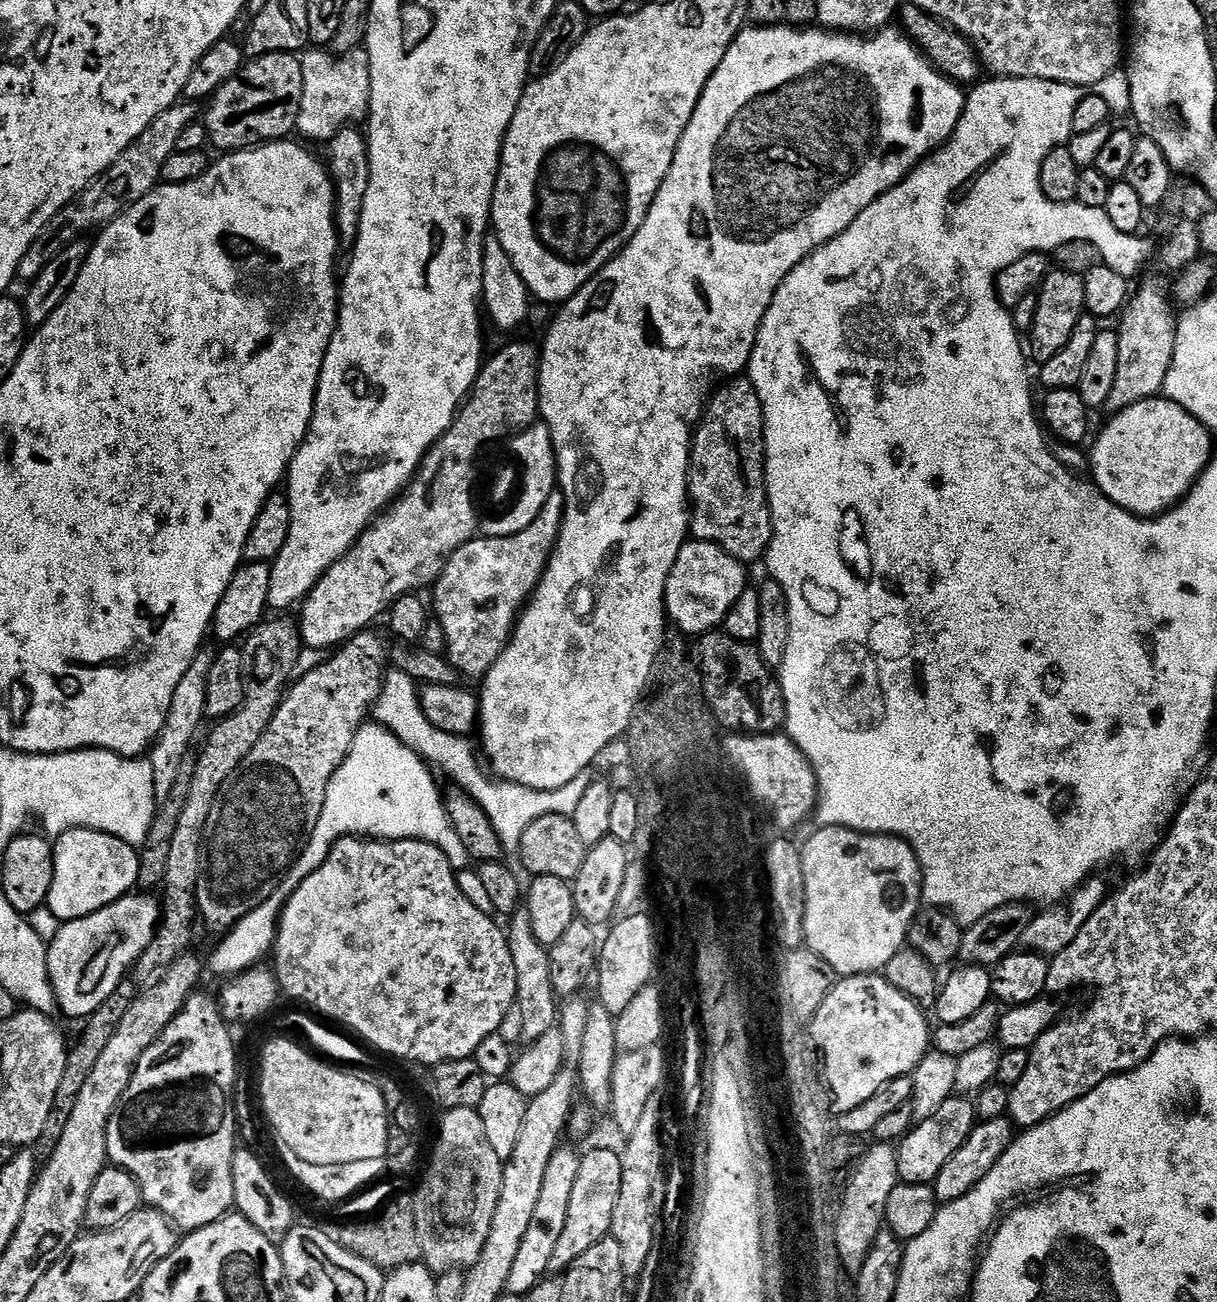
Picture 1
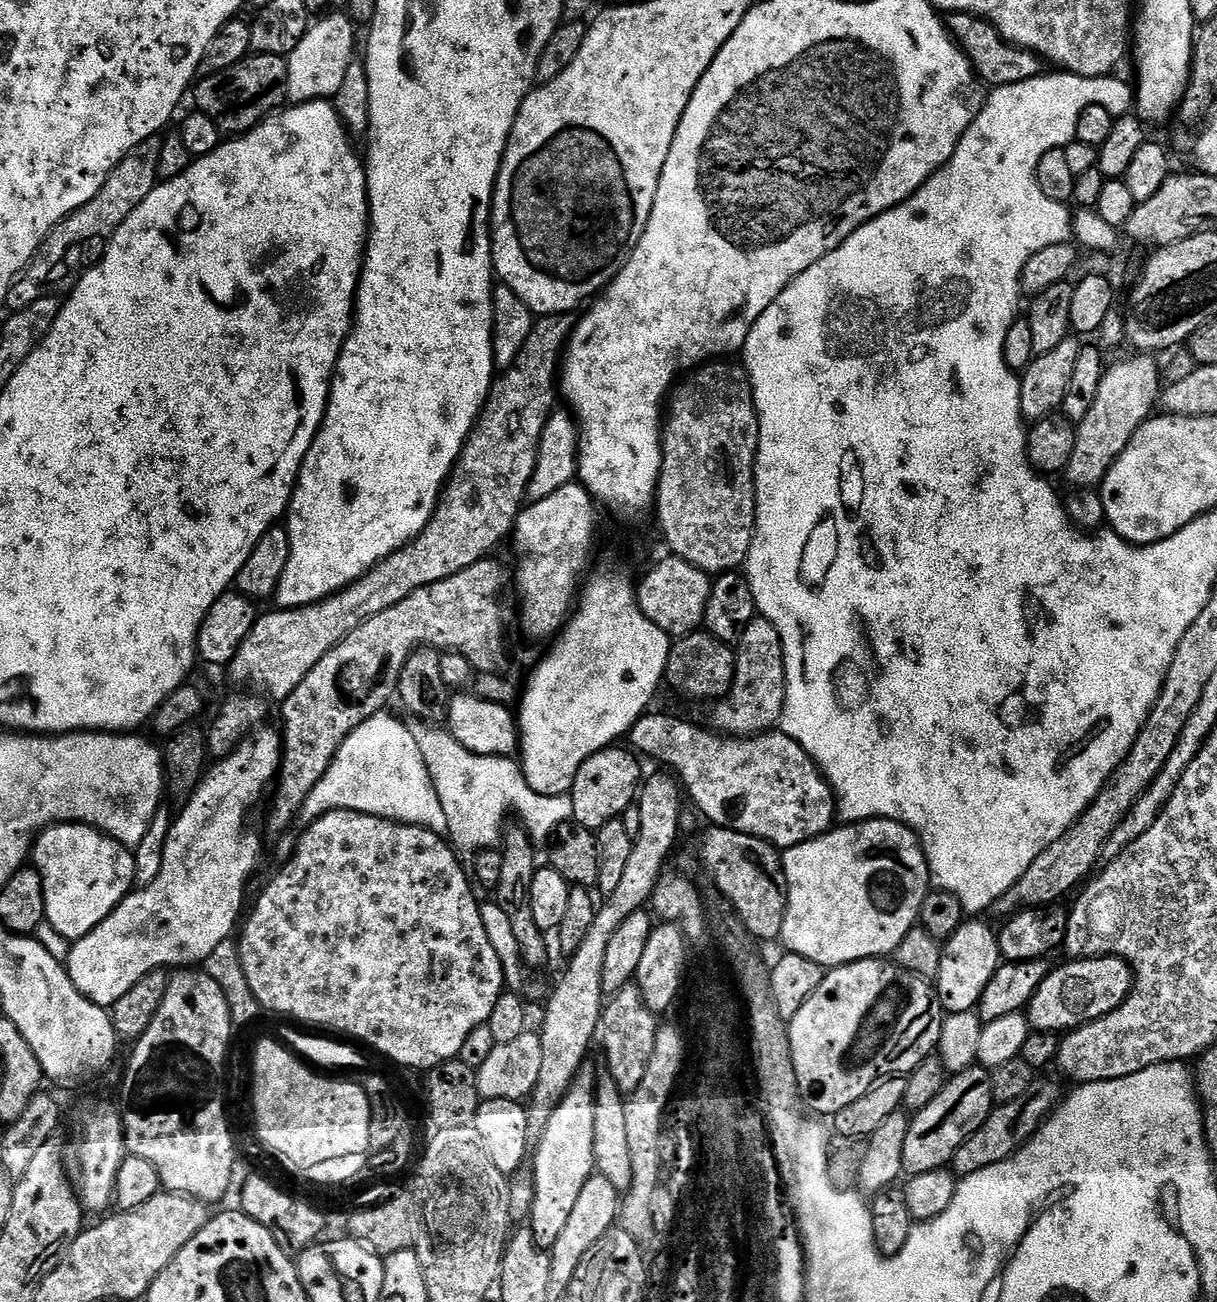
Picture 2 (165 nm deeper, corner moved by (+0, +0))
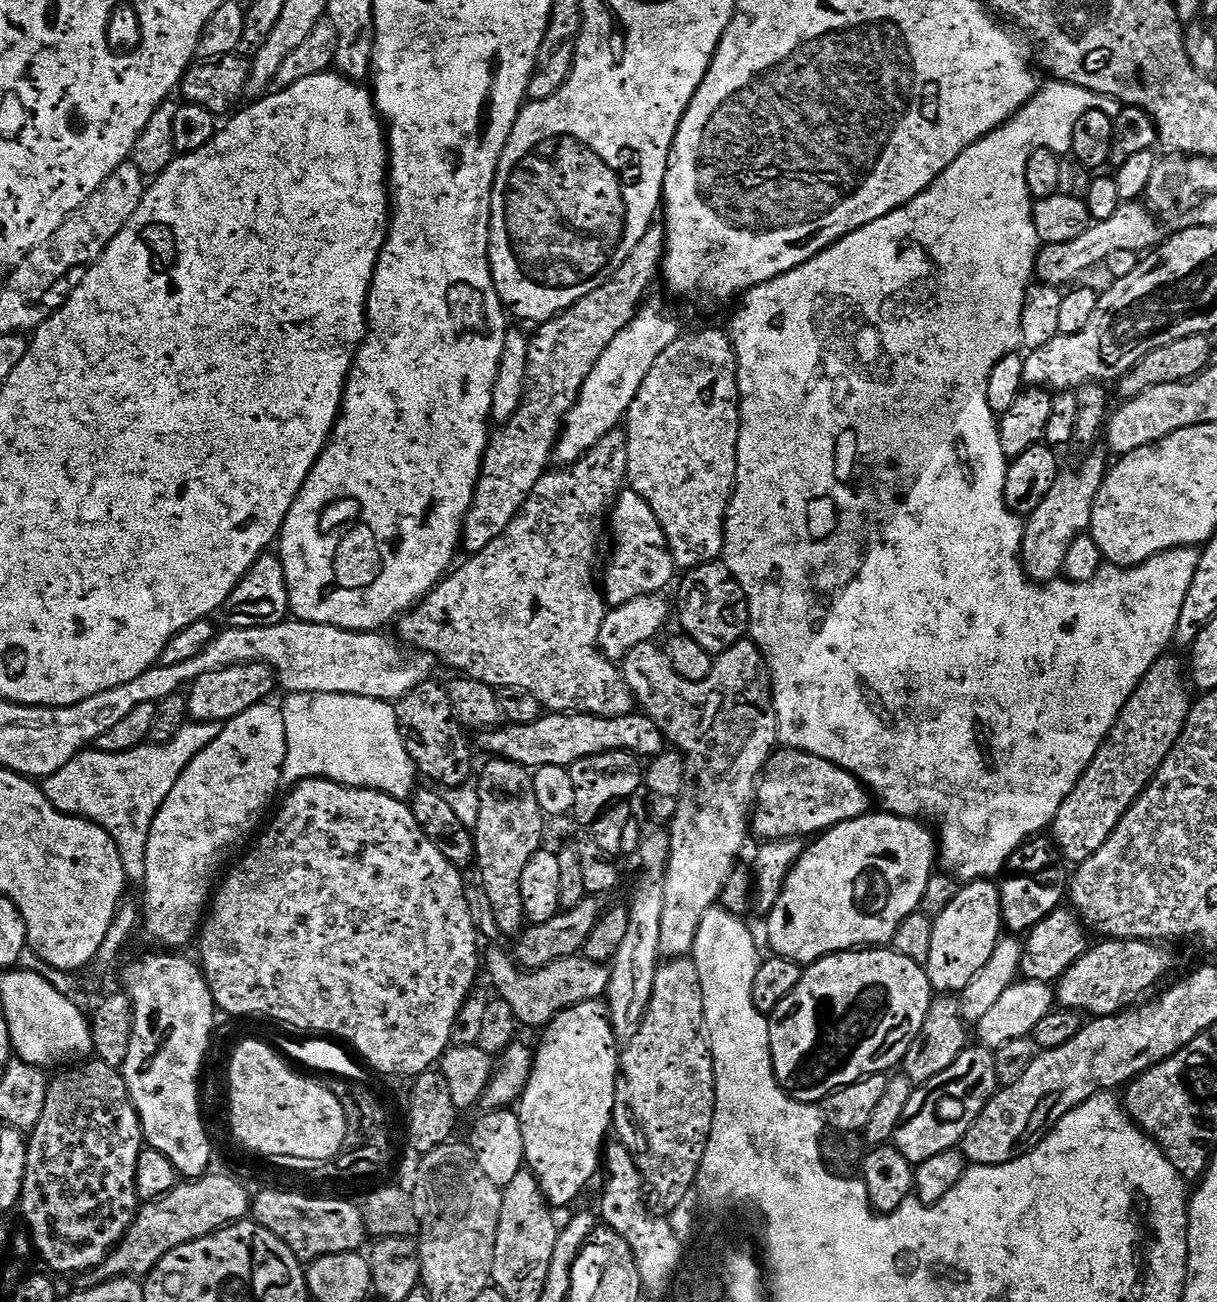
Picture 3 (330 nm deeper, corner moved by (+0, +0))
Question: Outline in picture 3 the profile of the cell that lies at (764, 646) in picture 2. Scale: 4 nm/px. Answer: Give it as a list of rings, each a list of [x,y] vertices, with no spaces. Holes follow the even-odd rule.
[[[745,638],[725,647],[721,656],[715,657],[711,674],[705,680],[687,680],[674,670],[667,651],[651,642],[634,646],[622,661],[624,681],[636,695],[637,705],[652,720],[663,725],[666,736],[672,740],[687,761],[687,784],[680,808],[670,821],[672,840],[668,853],[668,867],[664,874],[664,910],[660,954],[668,960],[687,957],[695,949],[698,926],[706,910],[717,907],[723,897],[724,887],[738,871],[736,864],[748,844],[752,817],[756,807],[758,785],[768,767],[772,753],[780,744],[780,719],[776,713],[776,694],[772,682],[772,669],[759,645]]]

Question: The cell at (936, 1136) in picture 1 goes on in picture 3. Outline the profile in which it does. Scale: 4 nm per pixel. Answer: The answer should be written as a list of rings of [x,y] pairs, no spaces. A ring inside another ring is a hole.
[[[983,1046],[965,1048],[954,1066],[950,1066],[946,1078],[931,1089],[932,1093],[929,1091],[925,1095],[922,1110],[907,1117],[897,1129],[894,1147],[906,1154],[906,1158],[914,1166],[934,1158],[936,1154],[953,1151],[957,1146],[963,1145],[966,1134],[986,1110],[1001,1084],[995,1051]]]

